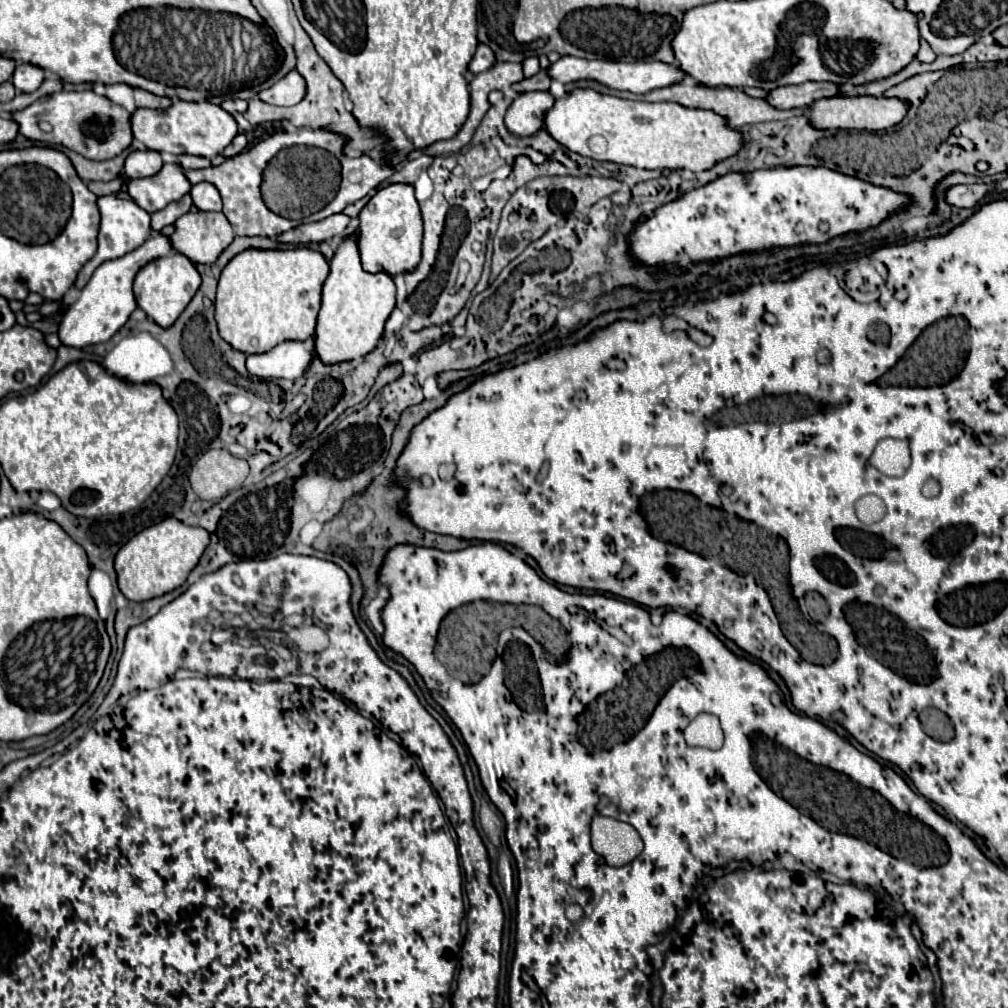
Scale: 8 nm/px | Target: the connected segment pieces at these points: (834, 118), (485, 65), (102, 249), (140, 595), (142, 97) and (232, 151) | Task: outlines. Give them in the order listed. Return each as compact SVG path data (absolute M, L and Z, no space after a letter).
M834 96L834 98L822 98L814 102L810 108L810 120L816 128L856 128L856 130L884 130L894 124L898 124L908 106L906 102L898 98L874 98L874 96L860 96L860 98L848 98L848 96Z
M478 44L476 54L474 54L474 58L472 58L472 62L470 62L468 70L470 70L472 74L484 72L484 70L488 70L488 68L494 64L494 60L496 60L496 58L494 58L492 50L490 50L488 46L484 46L484 44Z
M100 196L98 198L98 208L100 208L100 232L98 232L98 250L96 254L82 266L78 278L76 278L76 288L80 290L92 276L92 272L106 260L114 260L124 256L126 252L132 252L138 248L150 234L150 214L136 206L130 198L118 198L118 196Z
M166 518L158 524L144 528L140 534L130 538L114 558L120 592L128 600L142 602L182 586L190 570L198 564L198 558L208 546L208 540L210 538L204 528L186 526L176 518Z
M134 88L134 102L138 108L168 108L172 100L166 96L154 96L142 88Z
M238 134L238 136L230 142L230 146L224 150L224 156L236 156L236 154L242 152L244 148L246 148L246 136L244 136L244 134L242 134L242 136Z

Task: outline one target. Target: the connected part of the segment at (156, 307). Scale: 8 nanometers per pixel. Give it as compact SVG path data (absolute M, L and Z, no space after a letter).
M174 252L170 256L156 258L140 268L140 272L136 274L136 280L134 280L134 296L136 296L136 304L158 326L168 328L184 312L184 308L188 306L188 302L196 294L198 286L200 286L200 274L198 274L194 262L190 262L190 258L186 258L180 252Z

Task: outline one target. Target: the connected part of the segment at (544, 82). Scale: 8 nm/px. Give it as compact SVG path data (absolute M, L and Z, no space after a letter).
M540 70L532 78L522 78L512 88L516 92L528 92L528 90L548 90L548 86L550 86L550 78L548 78L548 74L544 70Z

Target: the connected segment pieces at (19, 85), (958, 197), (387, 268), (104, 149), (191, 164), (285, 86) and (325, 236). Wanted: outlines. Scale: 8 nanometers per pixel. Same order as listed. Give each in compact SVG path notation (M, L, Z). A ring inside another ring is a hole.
M20 62L12 76L12 84L16 86L16 90L26 94L34 92L42 82L44 82L44 70L26 62Z
M972 184L972 186L950 186L944 194L946 204L956 208L972 208L992 186L984 184Z
M388 184L380 188L360 212L358 246L366 272L388 272L392 276L414 270L420 262L422 218L412 184Z
M92 90L54 92L36 100L24 110L12 112L12 118L18 124L18 134L30 140L66 146L90 160L114 158L132 142L130 112L122 106L112 104L104 96L98 96Z
M190 154L178 156L176 162L182 166L182 170L190 170L190 168L208 168L208 166L210 166L210 158L196 158L196 156L190 156Z
M290 70L274 86L270 86L266 90L260 90L258 98L268 102L268 104L274 104L274 106L294 106L302 100L304 92L306 92L304 78L296 70Z
M332 214L324 220L312 222L312 224L300 224L280 236L282 242L298 246L298 244L308 244L308 242L326 242L332 240L334 236L340 236L344 228L348 226L350 218L346 214Z

